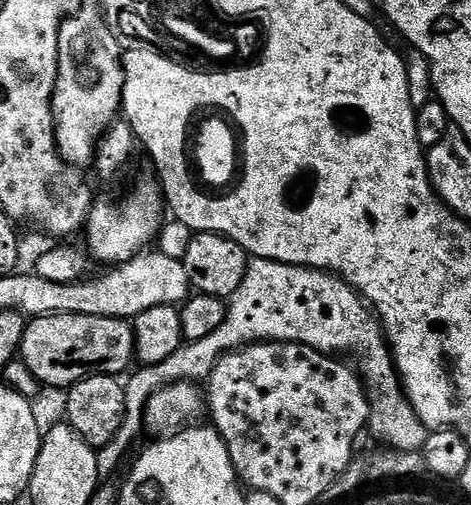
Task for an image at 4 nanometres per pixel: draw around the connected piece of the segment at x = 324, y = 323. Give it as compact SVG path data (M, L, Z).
M253 258L243 276L243 284L239 284L233 297L228 299L223 324L219 324L219 328L215 328L215 332L211 332L211 336L194 342L182 341L181 347L175 352L171 352L171 356L167 356L167 360L159 360L159 364L141 366L128 375L129 382L127 378L124 383L125 419L123 428L119 428L119 432L115 432L115 440L111 440L111 444L107 444L102 450L97 451L101 479L112 479L109 477L116 472L121 461L125 457L127 457L126 459L130 457L129 448L136 440L137 433L143 430L139 419L144 415L145 406L152 394L173 382L204 383L211 376L215 364L224 354L229 354L232 350L240 350L242 346L251 346L255 342L298 342L324 354L344 356L346 359L352 360L357 373L361 375L361 381L365 384L365 393L369 397L368 433L373 433L381 441L378 443L384 444L390 450L419 452L427 444L427 436L431 431L423 424L423 420L419 420L419 416L415 416L415 408L411 408L411 404L406 400L405 392L401 389L397 376L397 365L393 362L393 353L389 350L389 341L385 339L385 331L381 329L376 313L370 309L365 299L356 290L351 289L342 278L337 277L336 274L330 274L328 270L313 270L309 266L288 266L275 260Z

